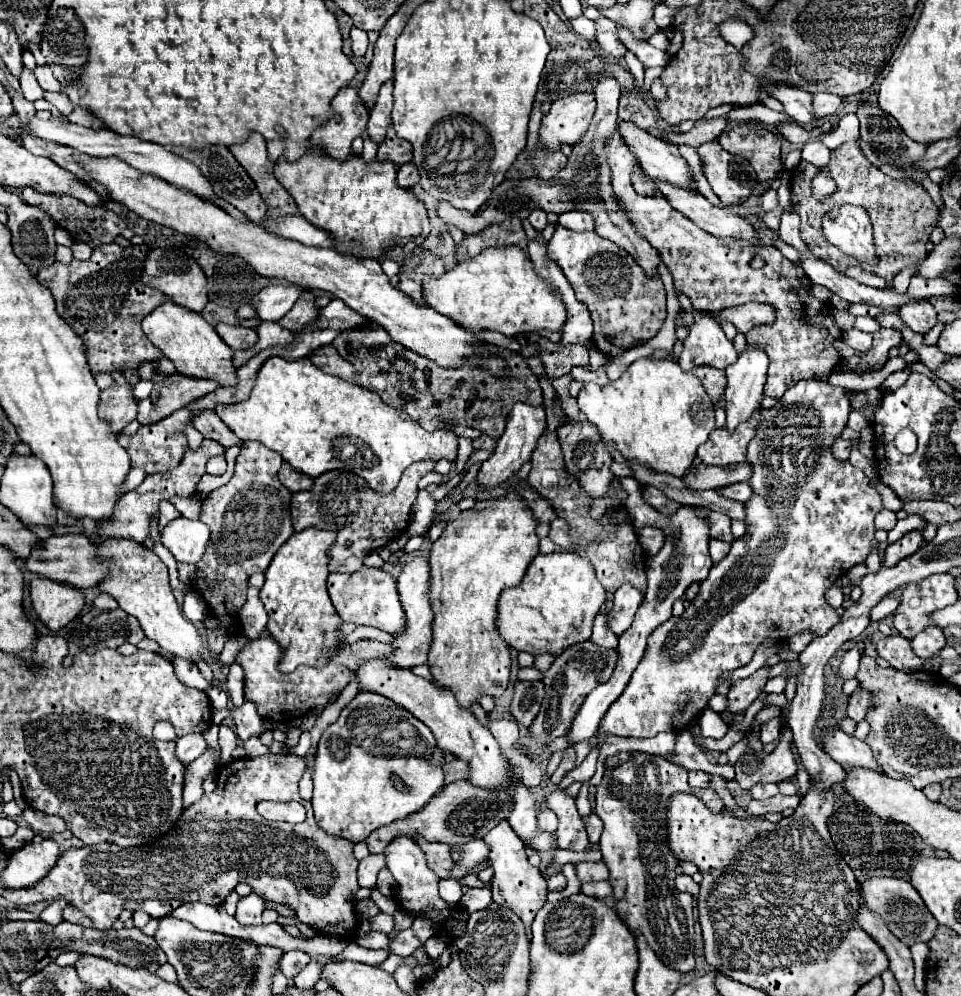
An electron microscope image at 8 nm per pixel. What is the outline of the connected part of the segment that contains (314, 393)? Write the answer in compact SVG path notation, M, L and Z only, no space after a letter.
M270 356L256 374L250 398L236 404L216 404L216 414L240 440L262 442L264 446L280 452L282 458L298 472L316 478L328 470L350 470L362 476L368 486L380 494L388 494L396 488L402 472L418 460L456 460L456 436L452 430L424 430L404 410L384 404L376 392L348 384L336 376L328 376L314 366L308 356L298 360Z

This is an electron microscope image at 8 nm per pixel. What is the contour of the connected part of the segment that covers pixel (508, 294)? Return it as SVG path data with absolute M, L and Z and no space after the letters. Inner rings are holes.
M514 244L506 248L486 248L478 256L458 262L438 278L424 278L422 292L428 306L470 330L486 328L502 332L504 336L516 336L544 328L560 330L566 322L566 306L560 292L534 270L524 248Z

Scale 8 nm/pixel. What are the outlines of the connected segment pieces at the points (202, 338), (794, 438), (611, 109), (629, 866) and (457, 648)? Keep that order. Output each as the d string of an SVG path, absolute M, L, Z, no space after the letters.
M164 300L142 320L142 330L148 340L160 348L160 352L170 358L176 366L176 372L196 376L196 378L212 378L220 380L220 386L236 382L236 368L232 368L232 348L220 340L216 330L196 312L174 304L172 300Z
M800 380L796 386L792 386L784 396L782 402L776 404L770 410L764 410L764 424L760 424L760 428L756 428L756 436L752 438L752 442L748 444L748 462L754 468L752 480L748 482L754 490L756 496L752 500L746 502L748 508L748 522L746 522L746 534L740 540L732 542L730 554L712 566L712 572L708 574L708 578L704 582L700 582L700 608L690 604L684 614L680 618L672 618L670 624L662 624L660 628L656 628L652 632L652 636L648 638L648 648L646 654L642 658L642 662L638 664L638 668L634 670L626 690L622 692L622 696L616 700L616 704L612 704L612 708L608 710L608 716L600 722L600 732L598 732L598 744L602 742L602 734L618 734L618 736L632 736L632 738L654 738L660 732L680 732L684 730L690 722L698 720L702 716L702 710L706 708L708 700L716 694L716 684L718 678L724 672L736 670L740 666L746 666L752 660L752 654L756 652L756 646L764 640L764 638L772 638L776 642L784 642L790 636L802 632L802 630L812 630L814 634L826 634L832 626L836 626L840 622L840 614L826 602L824 592L840 578L844 576L852 566L860 564L866 560L868 552L872 550L872 538L874 538L874 516L882 510L882 502L880 502L880 494L870 488L870 478L860 470L854 468L850 462L840 462L830 454L830 446L834 444L834 440L838 440L840 432L844 430L846 422L848 422L848 412L852 410L850 406L850 390L840 388L840 386L830 386L826 384L826 380Z
M600 74L600 78L596 80L596 86L594 86L594 96L596 96L596 104L598 104L594 118L592 118L582 142L578 142L572 148L572 154L568 158L566 168L562 168L556 178L552 178L552 180L538 180L538 178L504 180L492 192L488 204L484 204L484 208L480 208L476 214L460 212L460 210L452 208L450 204L442 202L438 206L440 218L448 224L458 226L464 234L476 236L486 226L502 222L506 218L512 218L512 216L526 218L530 214L530 210L536 206L542 208L544 212L554 212L554 214L560 214L564 210L588 210L594 214L596 232L600 236L612 240L614 244L618 244L620 248L630 252L634 256L634 260L648 272L648 276L656 274L660 254L646 240L642 240L642 236L632 228L632 224L624 216L624 212L620 212L620 206L616 204L616 198L612 196L612 182L608 176L608 164L604 164L604 140L608 140L608 136L616 130L616 122L618 122L616 110L618 110L618 98L620 98L620 82L610 74Z
M634 752L626 762L606 768L602 782L596 786L596 806L594 812L604 822L604 832L600 838L600 852L604 856L604 864L610 870L608 882L614 888L616 908L620 908L620 916L628 924L628 928L636 928L636 932L644 932L650 948L664 960L668 966L678 968L678 972L690 972L694 968L694 910L692 910L692 894L678 892L674 886L676 862L666 844L664 836L664 806L668 806L668 796L672 792L692 792L712 812L724 810L724 802L712 788L690 788L688 786L688 770L678 764L672 764L666 758L656 758L646 752Z
M508 486L502 496L480 500L476 508L464 510L456 520L448 522L442 536L434 542L430 552L430 596L434 606L434 638L430 646L428 666L432 668L434 684L450 688L456 694L460 706L470 708L472 702L480 700L480 694L490 694L492 698L500 696L510 678L510 648L502 640L496 628L496 610L502 590L518 586L530 562L538 556L538 520L532 516L526 500L520 498L516 486Z

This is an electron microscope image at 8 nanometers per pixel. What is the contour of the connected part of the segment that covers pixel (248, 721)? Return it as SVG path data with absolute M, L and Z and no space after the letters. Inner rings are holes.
M244 702L242 706L238 708L228 709L213 709L212 710L212 723L216 725L221 724L221 716L230 716L234 726L236 726L236 732L238 732L238 738L242 742L246 742L248 738L252 736L260 736L262 732L266 732L266 726L264 726L264 720L262 716L256 712L256 704L254 702Z

